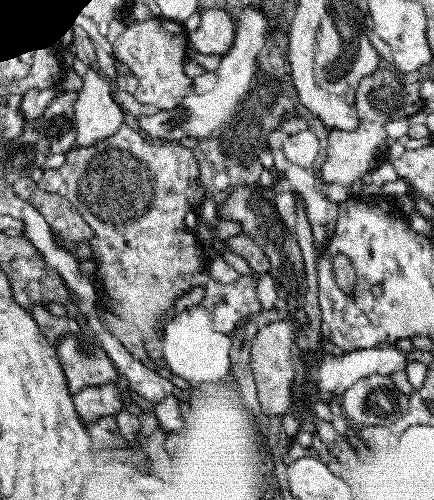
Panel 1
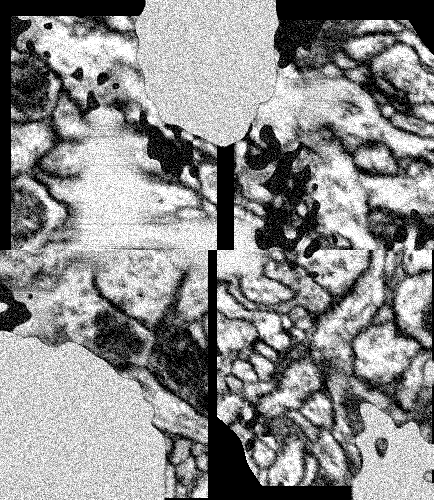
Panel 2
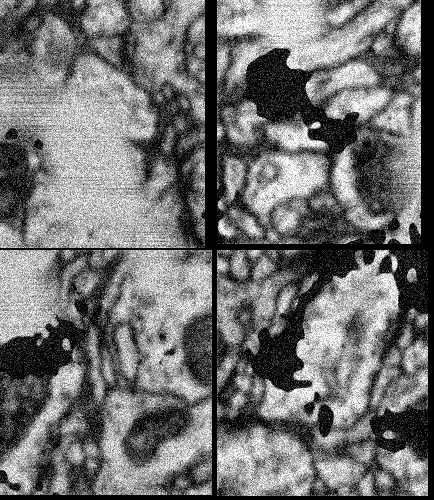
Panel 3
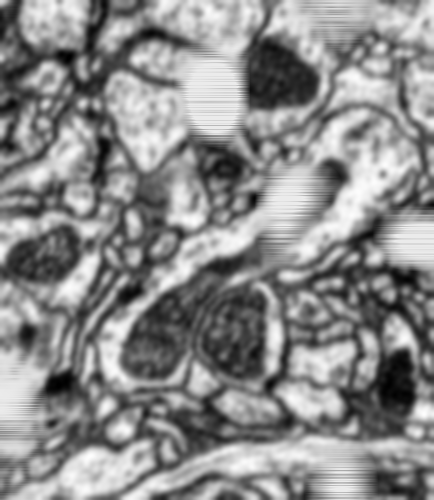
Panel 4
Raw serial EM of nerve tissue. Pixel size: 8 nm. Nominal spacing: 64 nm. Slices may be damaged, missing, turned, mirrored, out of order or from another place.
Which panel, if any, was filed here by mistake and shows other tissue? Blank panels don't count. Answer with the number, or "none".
1

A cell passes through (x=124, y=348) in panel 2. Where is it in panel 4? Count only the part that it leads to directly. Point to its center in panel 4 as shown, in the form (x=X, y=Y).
(x=286, y=76)

